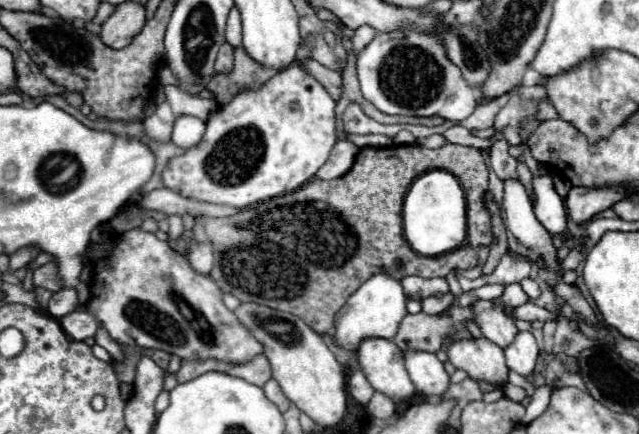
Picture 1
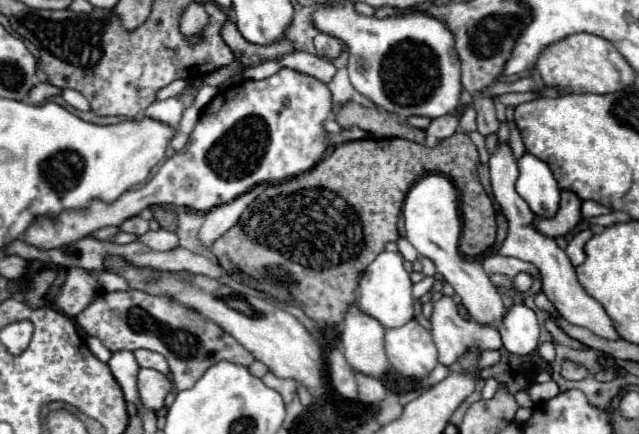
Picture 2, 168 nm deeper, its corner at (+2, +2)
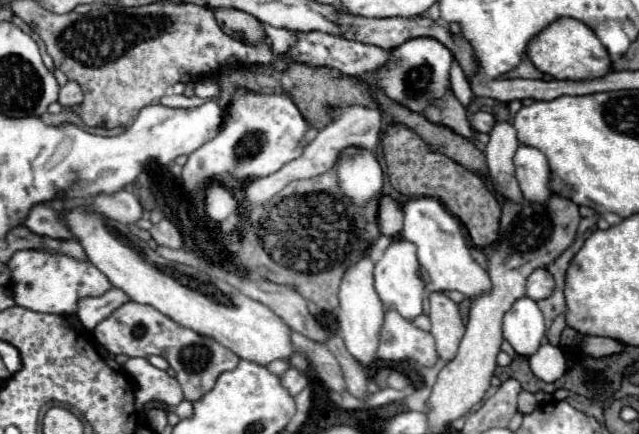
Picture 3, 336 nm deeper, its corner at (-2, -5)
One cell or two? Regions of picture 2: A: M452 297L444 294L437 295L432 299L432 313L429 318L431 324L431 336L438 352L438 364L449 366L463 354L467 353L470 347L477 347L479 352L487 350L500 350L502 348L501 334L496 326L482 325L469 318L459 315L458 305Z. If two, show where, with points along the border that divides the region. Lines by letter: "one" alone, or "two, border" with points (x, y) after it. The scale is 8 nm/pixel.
A: one

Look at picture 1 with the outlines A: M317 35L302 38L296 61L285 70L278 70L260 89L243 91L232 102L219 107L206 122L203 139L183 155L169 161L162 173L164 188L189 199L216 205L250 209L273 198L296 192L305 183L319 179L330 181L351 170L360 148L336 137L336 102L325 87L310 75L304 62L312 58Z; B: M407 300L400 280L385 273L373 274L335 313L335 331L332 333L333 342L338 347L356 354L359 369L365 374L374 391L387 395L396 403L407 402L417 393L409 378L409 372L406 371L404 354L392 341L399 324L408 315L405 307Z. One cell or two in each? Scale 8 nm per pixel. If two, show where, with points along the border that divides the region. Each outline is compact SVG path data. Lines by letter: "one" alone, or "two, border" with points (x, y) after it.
A: two, border (338, 140), (332, 146), (327, 160), (313, 175), (314, 178)
B: two, border (391, 339), (381, 337), (366, 338), (356, 348), (355, 352)

